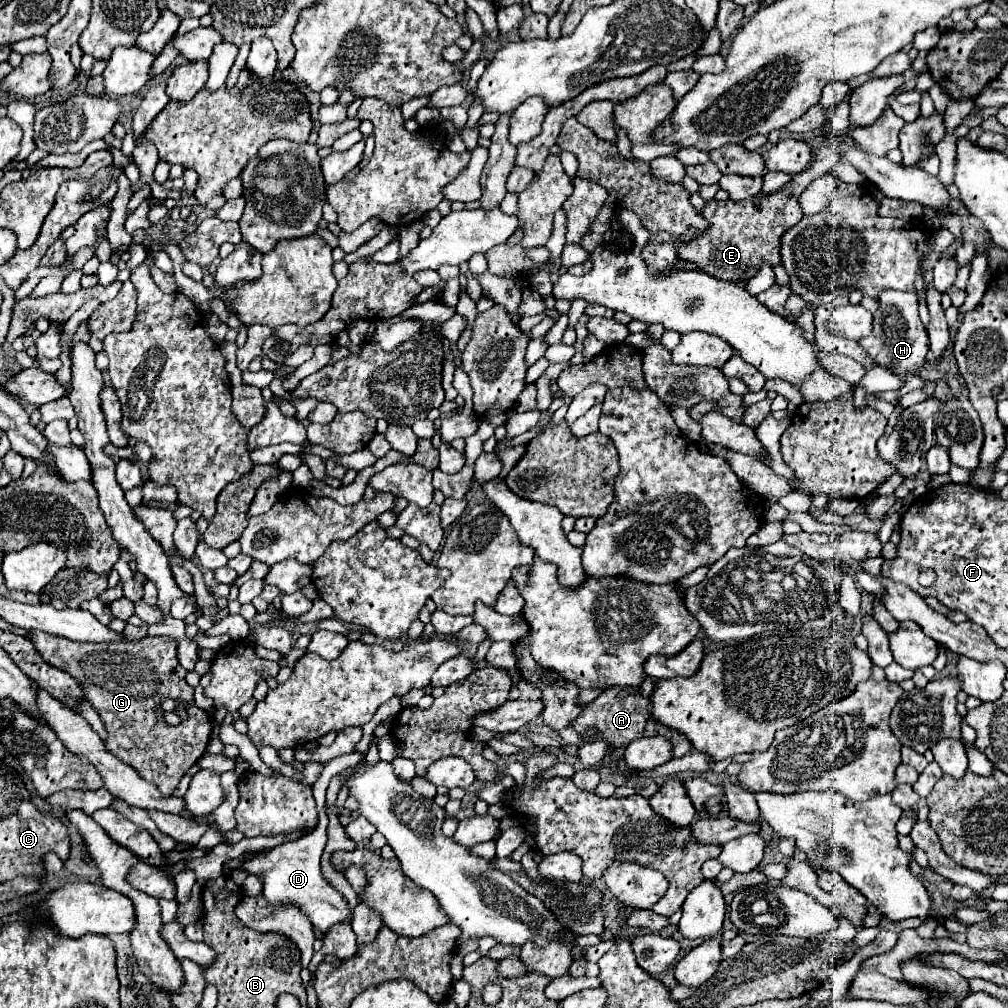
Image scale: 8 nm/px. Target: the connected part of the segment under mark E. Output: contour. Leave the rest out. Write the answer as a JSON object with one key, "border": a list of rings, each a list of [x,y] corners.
{"border":[[[826,135],[822,145],[816,149],[812,167],[794,175],[790,183],[786,183],[780,191],[770,195],[758,195],[746,201],[706,201],[702,209],[702,217],[708,221],[708,229],[704,229],[698,237],[690,241],[678,243],[676,251],[684,261],[692,261],[698,265],[700,271],[722,279],[722,281],[736,281],[740,283],[748,269],[760,269],[764,263],[776,267],[782,263],[780,259],[780,243],[784,231],[794,227],[802,219],[802,209],[798,207],[800,193],[808,187],[810,181],[828,173],[840,161],[838,143],[832,135]]]}

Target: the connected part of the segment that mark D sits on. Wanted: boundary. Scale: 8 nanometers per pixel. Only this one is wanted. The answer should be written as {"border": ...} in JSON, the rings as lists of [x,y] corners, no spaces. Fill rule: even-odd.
{"border":[[[354,752],[338,756],[325,764],[320,777],[312,787],[319,816],[316,831],[312,831],[310,835],[304,835],[300,839],[280,843],[272,849],[244,853],[244,861],[240,865],[240,869],[244,869],[246,873],[262,879],[264,897],[268,899],[268,903],[296,903],[296,907],[300,907],[300,911],[304,911],[308,915],[308,919],[312,919],[314,927],[320,929],[322,933],[326,933],[330,929],[330,925],[352,917],[348,911],[346,899],[324,879],[324,875],[320,871],[320,853],[324,851],[324,845],[326,845],[326,827],[328,827],[328,817],[324,813],[326,791],[333,776],[339,774],[340,770],[357,765],[362,758],[361,753]],[[308,853],[318,853],[318,855],[308,855]]]}

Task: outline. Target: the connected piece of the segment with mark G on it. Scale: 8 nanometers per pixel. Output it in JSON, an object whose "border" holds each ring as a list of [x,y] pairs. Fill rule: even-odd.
{"border":[[[44,631],[28,633],[48,665],[66,671],[80,683],[84,699],[96,709],[108,731],[106,749],[126,765],[132,765],[142,779],[154,783],[162,795],[170,795],[184,773],[202,757],[212,729],[212,717],[192,703],[194,687],[184,681],[186,671],[176,659],[176,641],[146,635],[138,641],[74,643]],[[166,699],[188,701],[188,717],[178,727],[154,715],[154,707]]]}

